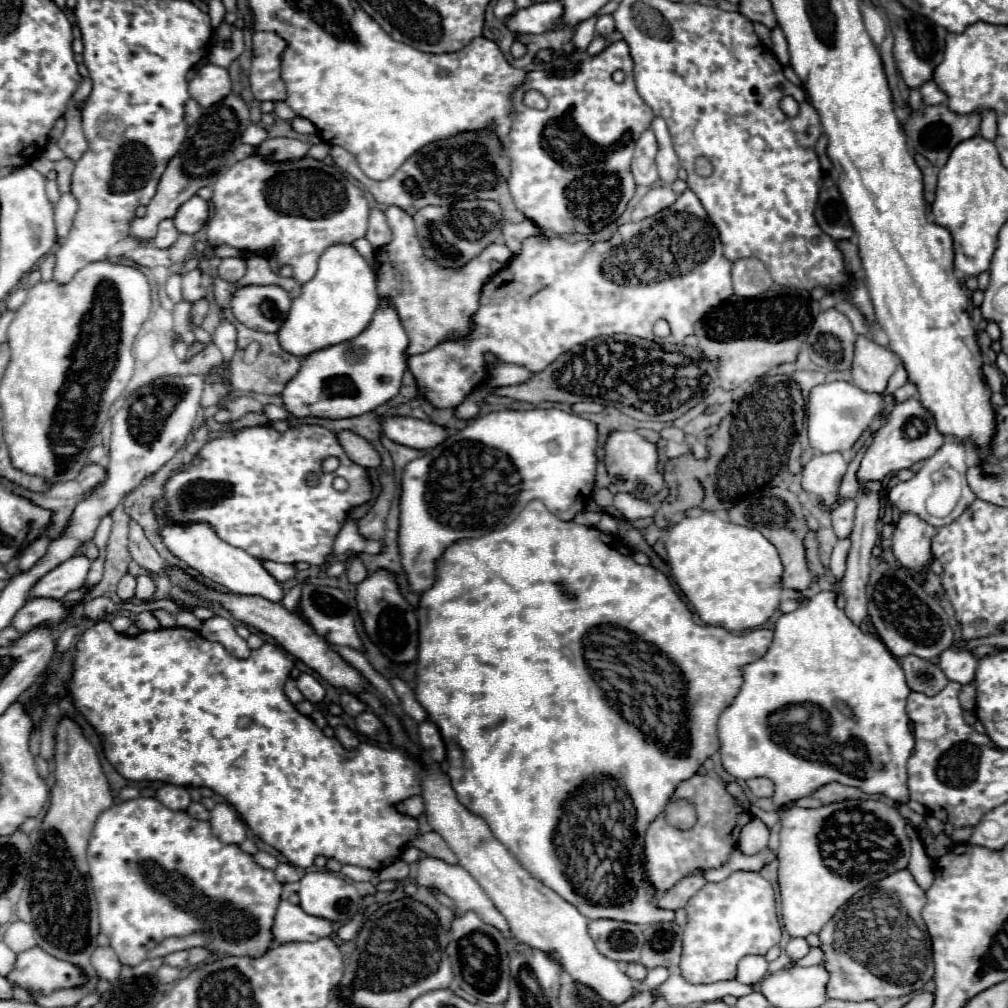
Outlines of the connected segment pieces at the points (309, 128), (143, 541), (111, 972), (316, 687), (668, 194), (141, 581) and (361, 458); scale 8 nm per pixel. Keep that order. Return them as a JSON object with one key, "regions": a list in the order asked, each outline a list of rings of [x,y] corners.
{"regions":[[[[296,116],[294,120],[292,120],[292,128],[296,130],[296,132],[300,132],[300,134],[312,134],[316,128],[314,128],[314,124],[310,122],[310,120],[306,120],[306,118],[300,118],[300,116]]],[[[130,520],[130,532],[128,532],[128,550],[130,556],[146,570],[152,570],[156,574],[164,574],[168,568],[168,562],[154,550],[154,546],[144,536],[142,526],[136,520]]],[[[96,948],[92,954],[92,966],[100,980],[116,980],[122,968],[122,962],[112,948]]],[[[300,674],[300,676],[296,678],[296,682],[298,682],[300,692],[302,692],[302,694],[306,696],[306,700],[310,700],[312,704],[324,700],[324,688],[322,688],[322,684],[320,684],[312,674]]],[[[660,186],[660,188],[652,188],[642,200],[640,204],[634,208],[632,212],[632,220],[642,220],[642,218],[648,218],[648,216],[654,216],[658,214],[660,210],[664,210],[666,206],[672,206],[676,202],[678,194],[672,192],[670,186]]],[[[146,574],[136,576],[136,584],[138,584],[138,586],[136,586],[136,598],[140,598],[140,600],[152,598],[156,586],[154,586],[154,582],[152,582],[150,576],[146,576]]],[[[342,430],[336,436],[338,436],[338,442],[344,448],[346,456],[352,462],[356,462],[356,464],[360,464],[364,468],[378,468],[380,466],[382,458],[380,458],[380,454],[376,452],[376,448],[366,438],[358,436],[352,430]]]]}

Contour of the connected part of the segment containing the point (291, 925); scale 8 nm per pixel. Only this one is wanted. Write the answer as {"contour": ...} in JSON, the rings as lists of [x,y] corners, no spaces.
{"contour":[[[288,900],[280,902],[274,918],[276,942],[314,942],[318,938],[330,936],[332,932],[334,922],[326,922],[326,918],[314,918]]]}

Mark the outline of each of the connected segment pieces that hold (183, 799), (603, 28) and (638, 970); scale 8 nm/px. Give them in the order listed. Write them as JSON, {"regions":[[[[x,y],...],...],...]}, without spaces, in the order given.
{"regions":[[[[164,784],[156,790],[156,798],[168,806],[170,810],[186,810],[191,803],[190,793],[187,787]]],[[[600,16],[596,24],[596,32],[602,36],[608,36],[614,32],[614,18],[612,16]]],[[[636,962],[626,964],[626,966],[624,966],[624,972],[626,972],[628,978],[632,978],[632,980],[636,980],[636,982],[642,982],[642,980],[646,978],[646,974],[648,974],[648,970],[646,970],[642,964],[636,964]]]]}

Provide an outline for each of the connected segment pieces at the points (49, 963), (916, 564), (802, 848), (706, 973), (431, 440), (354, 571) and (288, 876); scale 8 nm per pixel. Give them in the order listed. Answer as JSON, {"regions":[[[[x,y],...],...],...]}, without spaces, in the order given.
{"regions":[[[[32,948],[18,954],[16,968],[8,974],[8,980],[40,994],[50,994],[60,988],[74,988],[86,982],[82,970],[70,962],[62,962],[46,954],[42,948]]],[[[902,514],[892,538],[892,550],[904,568],[924,570],[932,558],[930,540],[936,528],[920,520],[916,514]]],[[[842,800],[842,802],[832,802],[830,806],[820,806],[820,808],[790,808],[784,816],[782,816],[782,830],[780,830],[780,846],[778,846],[778,884],[780,884],[780,900],[782,900],[782,920],[786,926],[786,932],[792,938],[806,938],[812,932],[820,932],[824,928],[824,924],[836,914],[836,910],[846,904],[858,890],[862,890],[868,884],[880,882],[882,878],[904,870],[908,866],[910,860],[910,838],[906,834],[906,818],[900,814],[898,808],[894,808],[890,802],[886,800]]],[[[736,870],[722,882],[706,882],[694,898],[686,904],[688,922],[684,926],[684,952],[680,962],[680,974],[690,984],[710,984],[720,980],[736,978],[736,964],[740,958],[748,954],[766,954],[772,946],[776,946],[782,938],[782,928],[776,914],[776,892],[770,880],[766,880],[760,872],[744,872]]],[[[412,416],[384,418],[382,420],[382,432],[398,444],[418,448],[418,450],[434,448],[446,438],[446,432],[442,426],[438,426],[434,422],[412,418]]],[[[354,556],[354,558],[352,558],[352,562],[348,564],[346,574],[348,574],[348,580],[350,580],[352,584],[358,584],[358,582],[362,582],[362,580],[368,576],[368,570],[366,570],[366,566],[362,564],[360,556]]],[[[278,864],[278,868],[276,868],[276,878],[278,878],[278,882],[282,882],[282,884],[286,884],[286,882],[298,882],[298,880],[300,880],[298,870],[296,870],[296,866],[292,866],[292,864]]]]}

